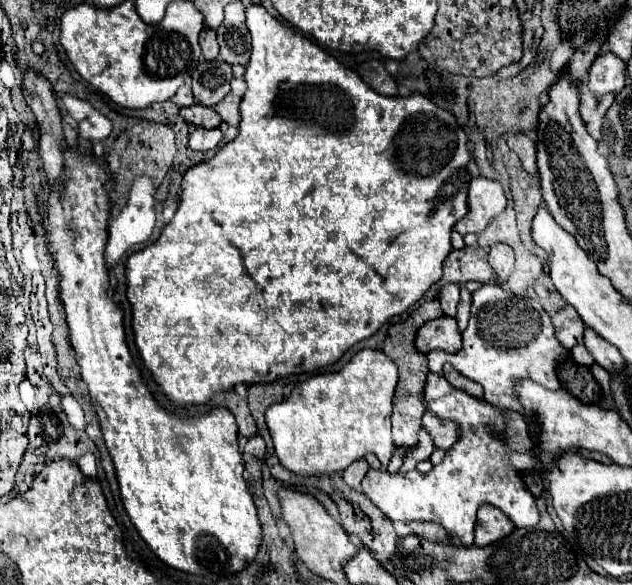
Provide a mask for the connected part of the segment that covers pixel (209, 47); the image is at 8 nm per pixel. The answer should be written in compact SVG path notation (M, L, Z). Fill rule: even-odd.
M205 27L201 31L201 39L199 39L199 45L201 45L201 51L205 55L205 59L215 59L217 53L219 53L219 45L217 45L217 39L215 39L215 29L209 29Z

